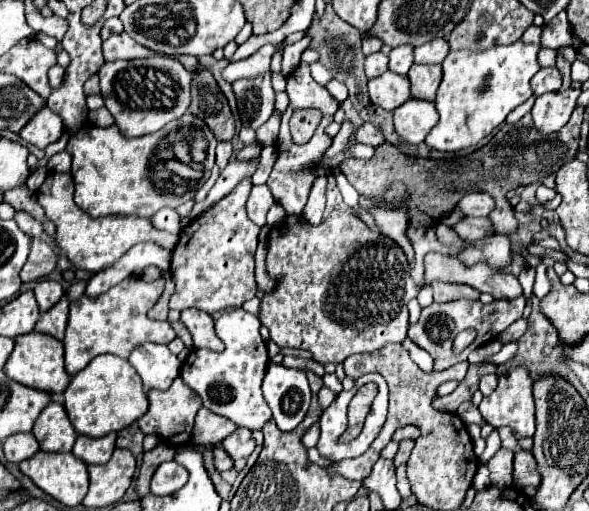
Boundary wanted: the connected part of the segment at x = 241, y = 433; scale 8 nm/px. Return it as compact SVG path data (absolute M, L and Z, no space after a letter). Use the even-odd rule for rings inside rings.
M239 427L231 437L227 437L227 439L221 441L221 447L225 449L225 453L227 453L233 461L237 461L237 459L249 457L249 455L253 453L253 449L255 449L255 439L253 439L253 435L251 435L249 429Z

